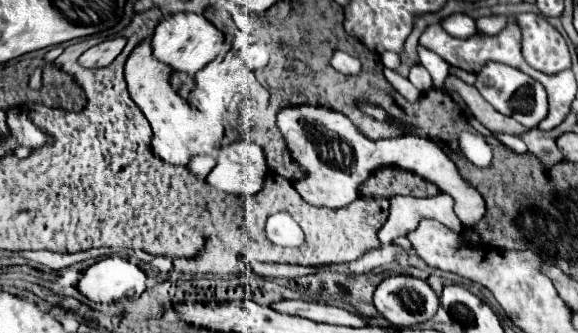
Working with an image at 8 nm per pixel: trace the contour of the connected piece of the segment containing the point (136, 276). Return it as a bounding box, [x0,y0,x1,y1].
[78,256,146,302]

